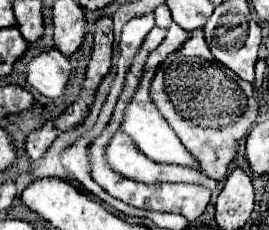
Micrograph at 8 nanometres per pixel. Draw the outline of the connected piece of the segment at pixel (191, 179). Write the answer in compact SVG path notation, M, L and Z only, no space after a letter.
M119 130L115 138L111 140L111 146L107 146L107 160L115 172L123 174L125 178L155 184L155 182L183 182L183 184L201 184L209 190L215 190L217 182L205 176L203 172L183 168L183 166L171 166L171 164L159 164L149 160L135 144L133 140Z

